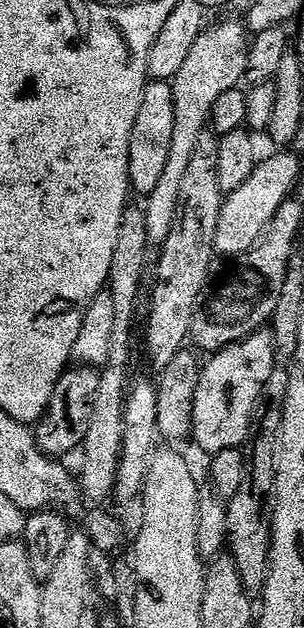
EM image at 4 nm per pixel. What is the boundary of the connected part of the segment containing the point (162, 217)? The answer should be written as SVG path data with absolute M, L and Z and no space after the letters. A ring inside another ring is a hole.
M241 20L222 21L219 25L211 24L203 29L200 39L188 54L188 60L176 71L173 79L174 107L176 123L172 126L172 149L168 151L168 164L164 166L164 175L156 191L145 198L146 239L151 246L161 246L168 239L168 231L172 231L172 223L176 219L176 207L180 203L180 187L184 184L184 171L188 171L188 162L192 160L192 151L196 151L196 142L200 135L207 132L210 124L212 103L224 95L224 91L232 91L243 84L248 67L251 38Z

